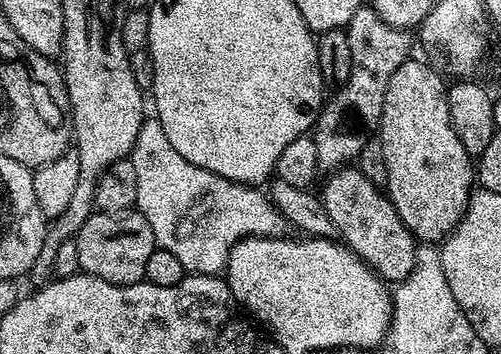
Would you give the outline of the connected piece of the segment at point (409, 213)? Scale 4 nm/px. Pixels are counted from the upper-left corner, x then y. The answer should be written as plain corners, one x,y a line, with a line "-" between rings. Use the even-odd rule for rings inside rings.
416,59
405,61
403,67
399,67
399,71
395,71
395,75
391,75
391,83
387,83
387,99
383,103
383,115
381,116
381,124
379,126
379,140
383,147
383,155
387,163
387,175
389,176
387,196
392,201
399,218
402,219
406,227
413,233
416,240
421,243
444,242
445,238
453,232
453,228
460,223
461,216
467,211
470,196
475,189
475,161
471,154
463,147
463,143
451,123
447,85
446,82
441,82
442,74
438,73
431,66
424,65
423,62
416,61

